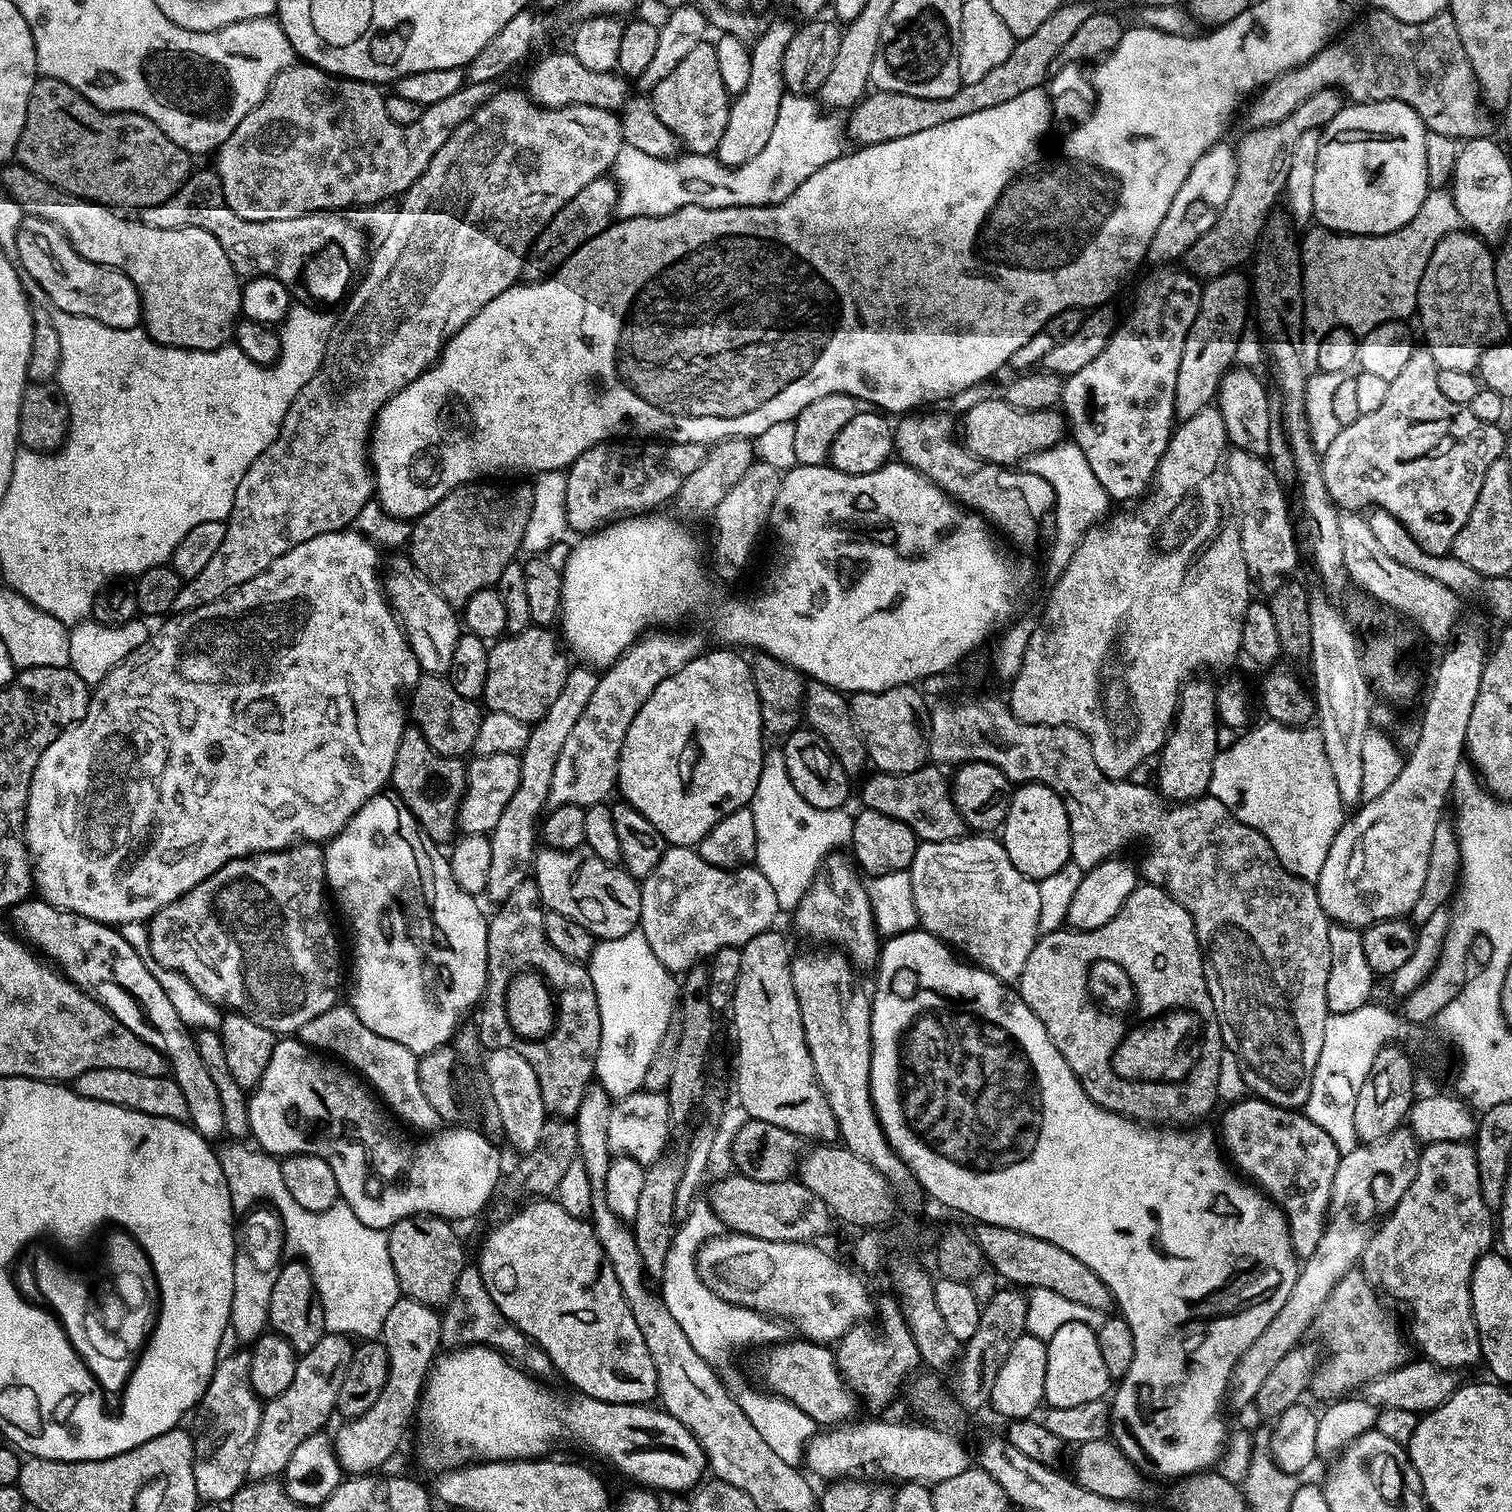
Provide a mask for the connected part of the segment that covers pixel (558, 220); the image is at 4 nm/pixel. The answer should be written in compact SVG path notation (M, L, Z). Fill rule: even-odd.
M607 175L599 176L590 186L582 186L554 218L550 218L548 225L538 234L536 241L529 248L527 256L524 258L524 269L522 276L525 281L535 282L551 276L557 268L561 268L575 252L590 238L602 234L614 223L616 216L616 203L620 197L620 190L616 187L615 179Z

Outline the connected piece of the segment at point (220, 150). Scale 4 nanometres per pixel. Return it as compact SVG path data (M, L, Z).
M294 62L286 70L282 70L276 75L266 98L262 98L262 102L258 102L258 106L254 106L254 110L250 110L246 114L246 118L242 118L242 122L238 122L238 126L230 134L230 138L220 141L215 149L215 152L217 152L214 171L222 182L222 194L230 206L230 210L234 210L234 214L238 214L238 218L246 218L250 222L270 222L271 220L298 218L308 212L348 210L344 208L352 208L355 204L376 206L384 202L380 200L386 199L387 196L396 198L403 194L424 173L426 166L430 166L430 158L434 158L434 154L438 154L438 150L442 150L446 138L450 138L450 134L463 120L469 120L478 111L480 105L486 103L493 91L492 84L465 83L464 87L454 94L450 94L450 98L442 98L442 102L427 105L422 118L418 118L418 122L414 122L410 126L402 126L398 122L394 122L390 118L390 114L386 114L385 93L377 85L368 84L365 80L347 80L344 76L331 76L328 72L316 68L313 64Z

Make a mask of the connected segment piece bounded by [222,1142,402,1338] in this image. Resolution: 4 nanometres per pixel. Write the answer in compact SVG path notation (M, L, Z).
M228 1142L224 1152L222 1148L233 1213L244 1214L255 1209L259 1200L272 1200L271 1207L280 1215L284 1227L287 1251L297 1252L300 1255L297 1257L314 1278L324 1315L325 1333L349 1338L379 1337L384 1330L386 1314L394 1311L396 1299L402 1296L390 1262L387 1231L358 1222L358 1214L343 1202L321 1212L298 1206L290 1190L286 1190L286 1182L282 1182L280 1160L259 1146L247 1148L246 1145L244 1142Z

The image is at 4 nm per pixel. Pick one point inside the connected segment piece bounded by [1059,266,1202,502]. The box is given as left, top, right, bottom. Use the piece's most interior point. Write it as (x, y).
(1119, 409)

